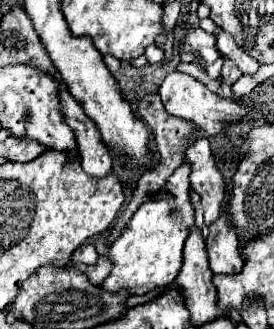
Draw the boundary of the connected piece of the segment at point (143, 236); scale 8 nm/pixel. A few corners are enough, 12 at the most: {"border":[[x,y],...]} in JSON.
{"border":[[191,167],[173,171],[167,199],[143,203],[113,245],[101,283],[145,295],[175,281],[195,225]]}

